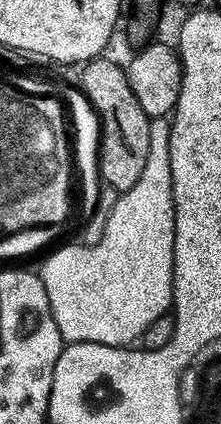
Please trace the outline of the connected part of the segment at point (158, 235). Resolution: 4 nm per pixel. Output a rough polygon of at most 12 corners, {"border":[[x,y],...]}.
{"border":[[167,118],[97,244],[38,274],[65,344],[135,344],[172,307]]}

